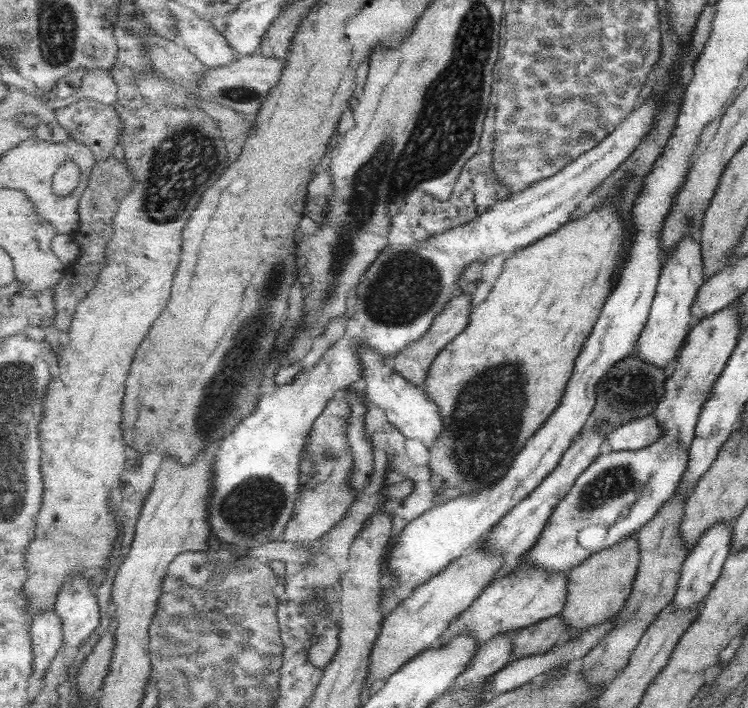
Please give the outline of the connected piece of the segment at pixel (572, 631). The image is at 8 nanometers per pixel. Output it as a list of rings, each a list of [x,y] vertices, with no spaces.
[[[634,533],[609,548],[590,554],[579,565],[569,568],[565,572],[566,599],[559,612],[562,621],[566,624],[566,632],[562,639],[569,639],[578,632],[616,614],[631,592],[638,564],[638,546]]]

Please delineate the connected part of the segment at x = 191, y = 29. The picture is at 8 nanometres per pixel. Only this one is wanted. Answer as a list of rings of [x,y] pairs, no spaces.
[[[177,19],[176,30],[178,37],[175,41],[195,53],[209,68],[222,67],[243,57],[232,47],[222,29],[216,28],[212,21]]]

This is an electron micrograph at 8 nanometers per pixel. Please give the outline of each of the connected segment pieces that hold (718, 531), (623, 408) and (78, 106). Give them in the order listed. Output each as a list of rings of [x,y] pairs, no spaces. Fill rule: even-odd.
[[[716,522],[704,531],[701,538],[691,547],[683,560],[676,591],[672,604],[677,610],[689,610],[700,604],[704,596],[711,590],[716,578],[719,578],[721,569],[731,550],[731,525],[729,522]]]
[[[635,351],[627,358],[614,362],[595,385],[595,404],[586,426],[599,427],[609,423],[606,429],[608,433],[631,420],[652,415],[655,405],[663,396],[666,377],[667,372],[637,360]]]
[[[81,99],[54,111],[59,124],[67,129],[70,138],[86,144],[97,161],[106,161],[119,153],[120,134],[124,130],[124,124],[113,106],[93,99]]]

